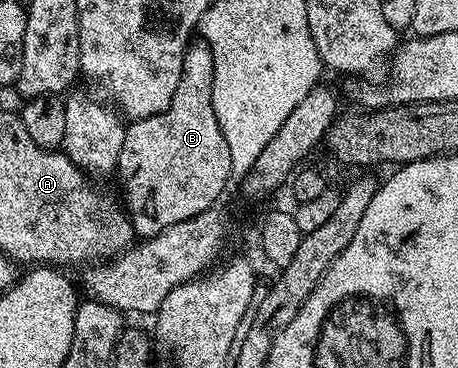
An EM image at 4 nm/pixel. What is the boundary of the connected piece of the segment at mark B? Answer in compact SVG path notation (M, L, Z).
M202 39L191 42L190 55L185 56L182 79L174 99L166 111L158 115L132 121L125 128L122 155L118 166L118 178L124 184L123 204L132 221L132 231L137 238L153 237L182 219L190 219L202 211L213 208L224 193L228 181L233 180L230 167L230 147L226 147L226 135L218 127L218 115L214 115L214 55Z

